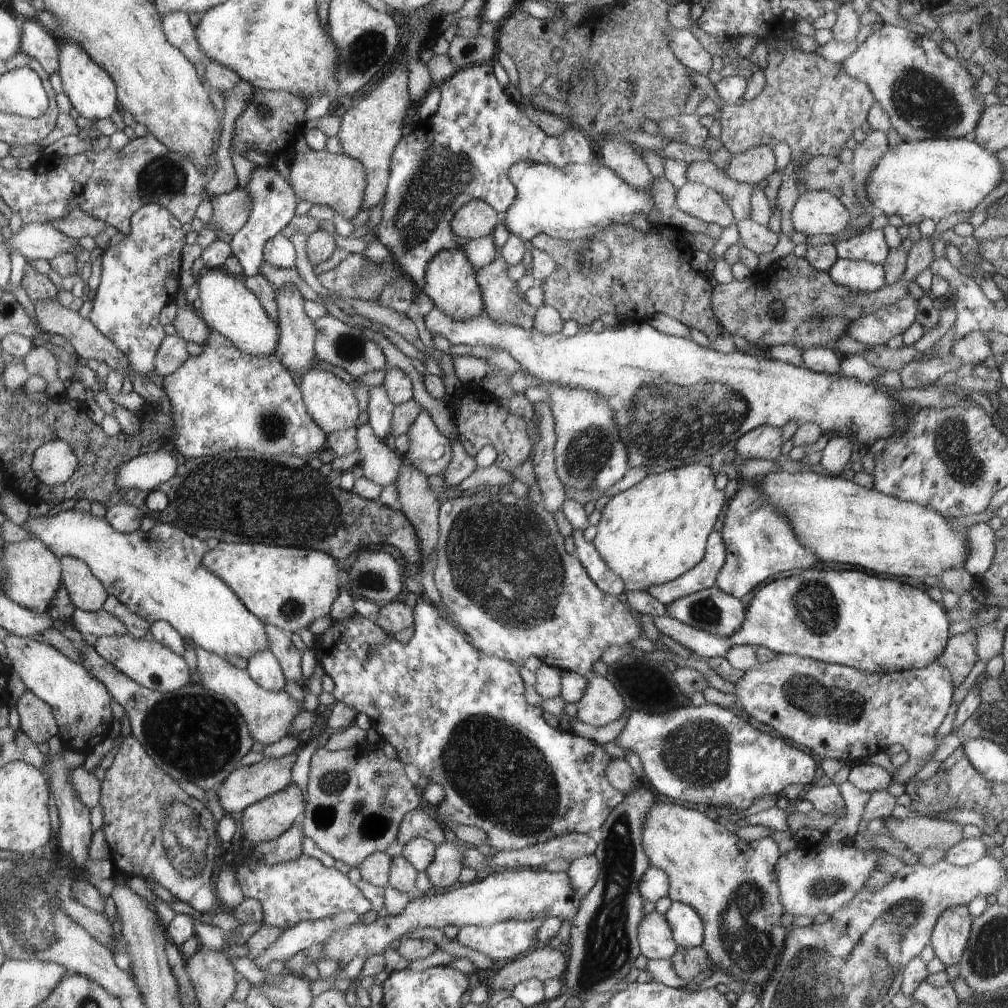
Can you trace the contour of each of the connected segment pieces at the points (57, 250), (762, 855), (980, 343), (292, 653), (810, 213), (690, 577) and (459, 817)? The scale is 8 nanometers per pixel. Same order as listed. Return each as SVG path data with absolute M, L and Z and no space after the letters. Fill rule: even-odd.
M28 223L23 225L18 234L13 234L5 240L9 254L17 250L28 260L44 258L51 261L64 253L72 253L81 263L90 261L90 251L84 247L75 247L73 238L66 236L52 224Z
M657 797L643 824L642 846L651 866L668 875L666 903L678 901L687 904L700 915L703 922L701 947L713 968L729 974L758 992L764 988L771 972L777 967L789 932L789 928L782 926L780 922L785 910L780 902L775 874L775 864L781 855L778 840L772 837L764 837L756 842L740 840L722 822L711 820L695 809Z
M972 331L953 344L951 354L960 359L962 364L980 365L988 356L992 356L994 351L990 335L982 331Z
M266 625L266 630L270 636L269 649L278 659L287 682L304 685L305 680L300 667L301 654L290 640L291 632L274 625Z
M804 191L792 205L791 220L794 230L806 236L839 234L851 220L842 201L828 191Z
M712 531L707 540L704 558L673 581L648 587L646 590L663 605L674 602L680 597L713 587L722 565L725 563L726 549L721 534Z
M419 595L413 609L413 633L408 642L398 642L395 638L388 637L383 630L372 621L361 618L354 618L354 613L348 620L335 622L332 620L329 628L316 638L313 649L318 668L321 673L328 674L334 681L333 694L336 700L353 708L357 713L362 712L371 719L371 726L382 738L382 742L390 743L397 752L397 758L404 764L414 764L420 770L421 776L430 781L438 782L444 787L445 799L436 808L436 820L444 826L449 836L452 831L449 828L452 824L460 826L478 826L488 835L488 842L494 851L515 851L520 848L534 846L540 842L561 837L568 833L586 833L595 835L596 831L604 824L610 811L624 800L625 794L616 790L608 782L605 775L605 768L610 757L602 749L602 745L576 735L574 731L564 731L562 728L553 728L548 725L542 717L543 710L530 705L524 697L526 685L519 675L519 667L510 661L499 659L493 656L482 655L470 644L469 637L462 632L457 625L451 622L427 597Z

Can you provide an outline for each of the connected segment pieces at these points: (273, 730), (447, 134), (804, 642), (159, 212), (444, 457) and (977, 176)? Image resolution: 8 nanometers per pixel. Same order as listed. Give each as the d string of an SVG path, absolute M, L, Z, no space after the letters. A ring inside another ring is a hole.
M195 645L194 649L197 654L198 667L196 674L199 676L198 682L212 692L225 696L237 705L237 709L249 727L253 742L261 742L264 746L271 745L284 735L289 734L294 717L304 710L304 706L301 709L284 691L274 692L262 688L246 669L242 670L233 666L224 657Z
M480 63L458 69L438 87L441 101L436 113L426 120L420 120L414 132L405 136L393 152L389 182L382 200L383 219L373 230L380 244L393 253L396 266L422 292L431 261L442 251L460 248L454 237L452 220L465 204L471 200L484 201L499 213L506 212L514 202L517 190L507 185L506 176L516 162L530 160L562 168L569 164L586 164L596 160L593 156L595 144L582 129L569 124L563 136L556 138L546 134L528 119L518 104L504 94L490 64Z
M812 567L762 586L746 609L742 628L728 638L713 636L668 615L652 617L652 622L660 634L682 644L698 658L723 657L734 645L763 646L778 655L798 655L869 673L924 668L941 656L951 637L946 608L942 602L932 600L924 590L860 570L818 570Z
M148 203L134 211L130 232L124 234L112 231L109 243L109 248L103 251L101 281L87 319L129 358L132 372L148 378L150 375L156 375L154 361L161 342L169 333L169 329L160 324L160 311L165 304L172 301L172 296L181 288L178 276L180 276L180 254L184 248L184 230L169 209L158 203Z
M422 408L419 418L401 439L404 461L427 477L444 474L453 452L451 440L438 431L428 411Z
M964 138L903 140L891 146L886 154L880 157L865 184L865 193L871 208L879 210L888 217L899 216L905 224L918 225L925 218L938 222L954 212L961 213L974 208L1002 183L1002 177L1003 166L997 156L976 141L968 141Z

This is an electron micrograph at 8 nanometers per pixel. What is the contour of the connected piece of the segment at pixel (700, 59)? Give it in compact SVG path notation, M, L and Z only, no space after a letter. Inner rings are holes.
M677 29L671 33L674 54L692 72L707 75L712 70L712 56L690 29Z

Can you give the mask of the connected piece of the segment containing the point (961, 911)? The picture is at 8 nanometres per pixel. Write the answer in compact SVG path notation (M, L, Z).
M967 906L949 908L938 917L931 934L931 945L946 968L961 961L969 943L973 919Z

